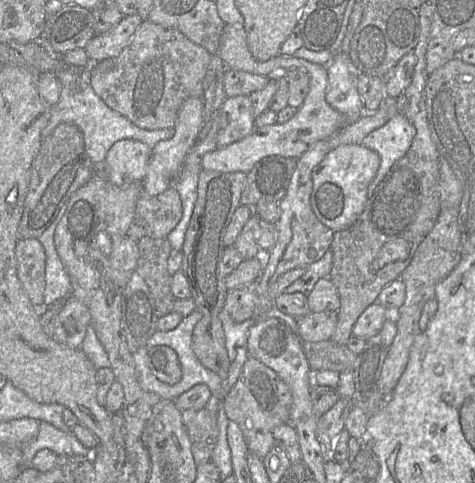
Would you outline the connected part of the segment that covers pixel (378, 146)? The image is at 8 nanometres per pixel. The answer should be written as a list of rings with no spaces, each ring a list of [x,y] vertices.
[[[399,113],[363,139],[361,145],[374,150],[380,156],[380,166],[372,183],[378,184],[393,164],[407,153],[415,134],[413,124]]]

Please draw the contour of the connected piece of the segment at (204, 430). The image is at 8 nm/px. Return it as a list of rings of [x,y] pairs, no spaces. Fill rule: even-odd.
[[[206,408],[185,410],[181,412],[181,416],[196,465],[211,460],[219,432],[217,417],[211,416]]]

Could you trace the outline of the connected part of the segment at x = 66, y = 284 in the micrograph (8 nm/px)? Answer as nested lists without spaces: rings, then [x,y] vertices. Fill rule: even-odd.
[[[57,218],[38,238],[46,255],[44,305],[63,302],[72,295],[72,283],[54,243]]]

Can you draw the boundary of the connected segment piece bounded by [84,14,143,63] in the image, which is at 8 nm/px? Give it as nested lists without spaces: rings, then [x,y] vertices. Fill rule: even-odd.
[[[138,14],[124,16],[111,30],[93,37],[84,48],[90,61],[93,63],[117,57],[129,44],[142,21]]]

